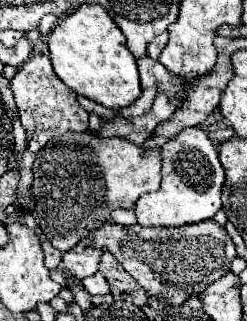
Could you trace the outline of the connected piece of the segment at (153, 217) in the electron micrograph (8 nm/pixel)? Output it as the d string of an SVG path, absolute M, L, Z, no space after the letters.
M184 129L176 139L168 141L162 147L162 185L156 193L142 195L134 207L138 223L142 227L180 227L186 223L200 223L206 219L212 219L216 211L220 211L220 193L224 185L224 169L218 161L218 149L208 139L208 135L202 129Z

